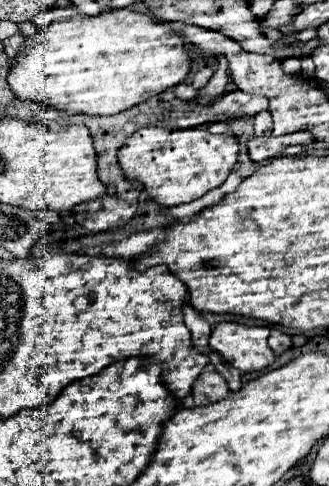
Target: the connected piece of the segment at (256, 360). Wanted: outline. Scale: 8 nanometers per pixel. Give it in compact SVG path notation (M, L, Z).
M220 323L212 331L210 347L242 373L262 371L270 367L276 359L274 351L268 347L268 335L268 327Z

